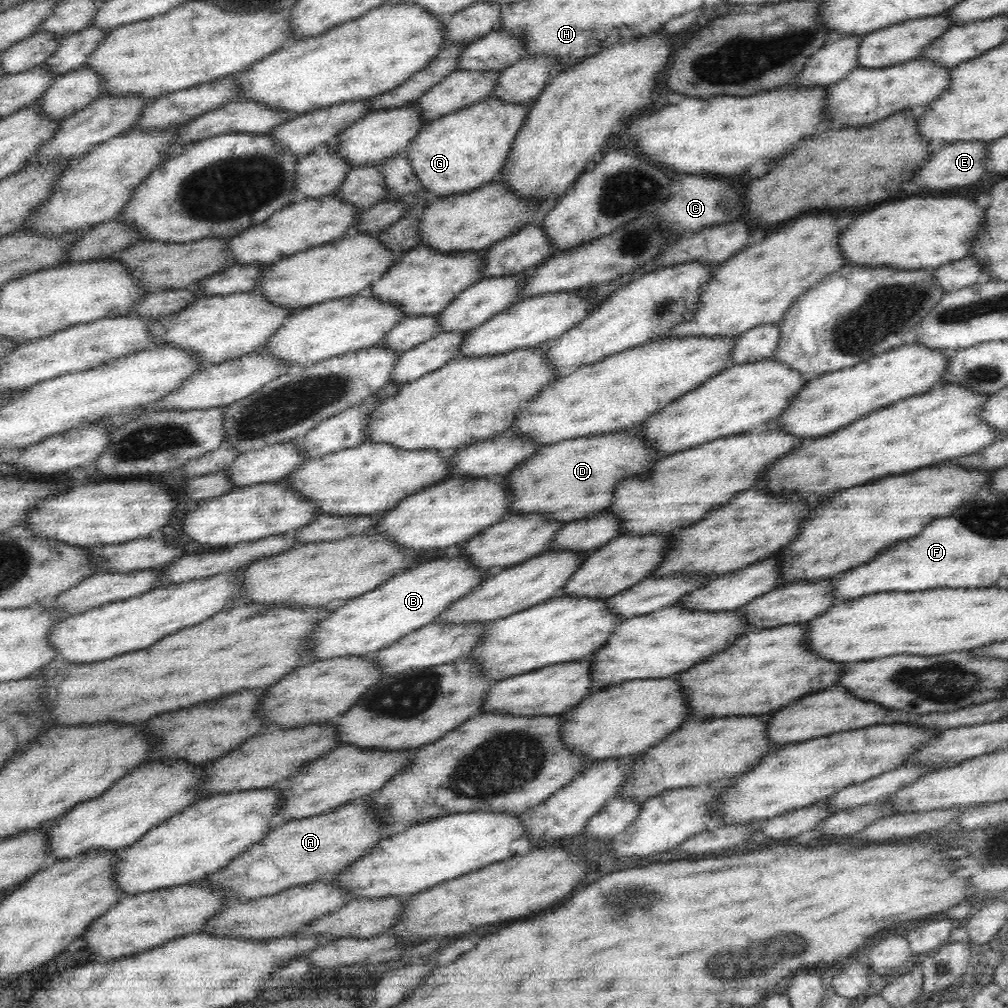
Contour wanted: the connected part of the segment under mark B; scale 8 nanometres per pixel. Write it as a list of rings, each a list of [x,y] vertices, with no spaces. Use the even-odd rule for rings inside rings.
[[[466,557],[435,558],[416,564],[406,572],[388,578],[382,586],[348,600],[338,608],[328,609],[332,614],[324,614],[324,618],[314,624],[318,630],[310,634],[312,640],[308,646],[314,648],[310,653],[316,656],[314,660],[348,655],[372,656],[400,638],[434,623],[444,608],[474,592],[484,580],[484,570],[472,565]]]

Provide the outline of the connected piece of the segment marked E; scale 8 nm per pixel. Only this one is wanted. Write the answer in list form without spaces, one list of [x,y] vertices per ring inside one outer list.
[[[958,141],[932,156],[916,174],[924,188],[950,190],[958,186],[976,184],[986,176],[988,143],[986,141]]]

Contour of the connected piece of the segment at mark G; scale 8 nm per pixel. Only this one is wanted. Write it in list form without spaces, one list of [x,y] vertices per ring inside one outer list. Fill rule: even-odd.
[[[488,97],[482,102],[470,105],[462,110],[441,116],[420,130],[418,136],[410,142],[408,151],[403,154],[408,157],[416,177],[420,179],[422,187],[435,192],[439,196],[454,195],[455,193],[469,193],[495,180],[512,153],[514,140],[528,118],[529,104],[510,103]]]

